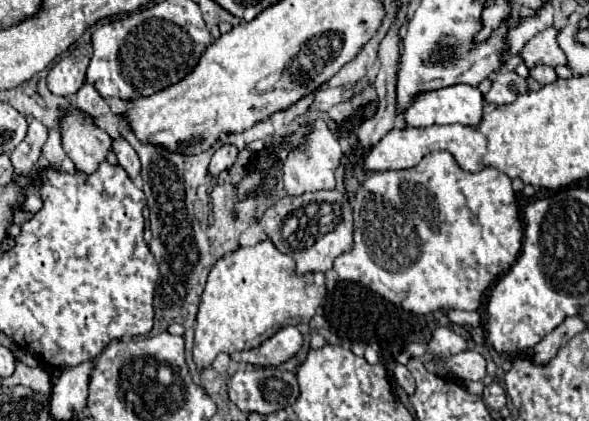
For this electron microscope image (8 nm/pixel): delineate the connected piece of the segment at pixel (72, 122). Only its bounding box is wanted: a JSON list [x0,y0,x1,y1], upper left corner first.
[61,112,113,174]

